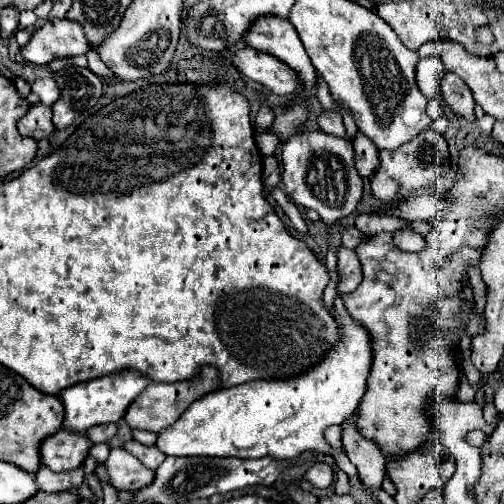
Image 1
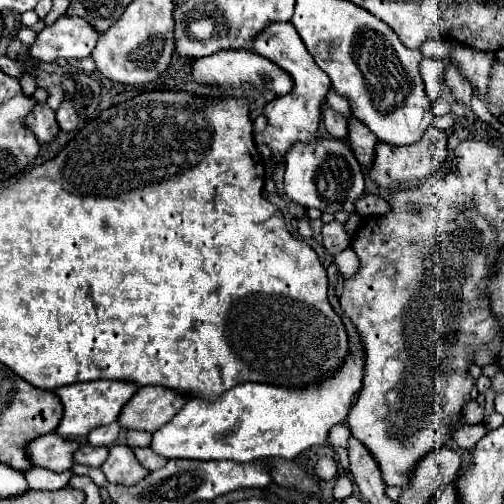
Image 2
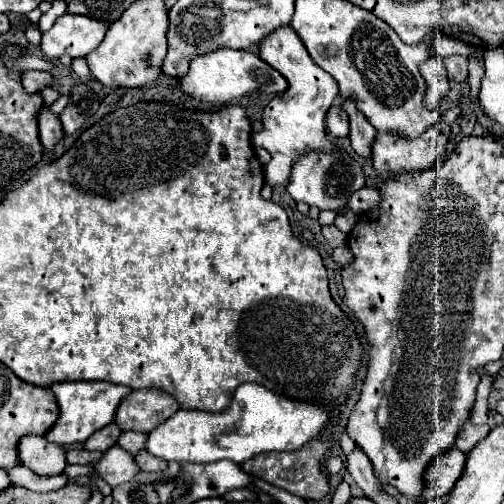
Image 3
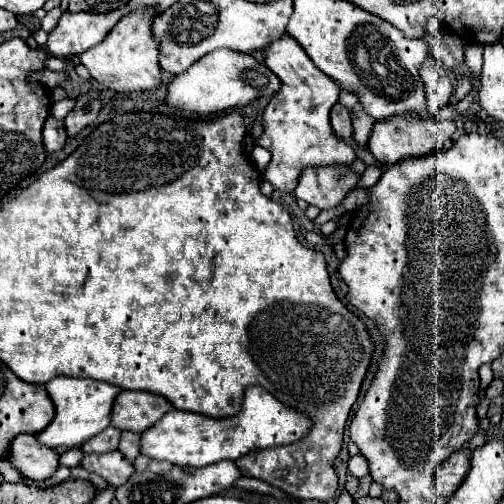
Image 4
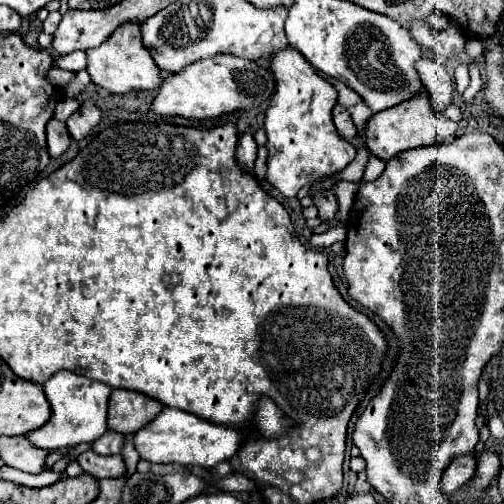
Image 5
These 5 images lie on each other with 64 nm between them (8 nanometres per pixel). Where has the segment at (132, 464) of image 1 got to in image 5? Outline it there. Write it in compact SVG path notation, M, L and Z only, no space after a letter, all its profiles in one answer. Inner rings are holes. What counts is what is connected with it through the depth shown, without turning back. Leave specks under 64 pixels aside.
M88 450L88 452L78 456L78 464L86 474L90 474L98 480L118 478L126 472L126 464L124 464L120 454L118 456L100 456L94 450Z

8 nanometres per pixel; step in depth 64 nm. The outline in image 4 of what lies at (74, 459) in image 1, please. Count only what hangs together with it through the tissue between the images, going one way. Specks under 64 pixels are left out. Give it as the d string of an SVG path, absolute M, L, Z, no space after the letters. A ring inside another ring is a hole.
M20 434L12 440L6 460L32 480L44 480L58 470L58 454L38 444L30 434Z

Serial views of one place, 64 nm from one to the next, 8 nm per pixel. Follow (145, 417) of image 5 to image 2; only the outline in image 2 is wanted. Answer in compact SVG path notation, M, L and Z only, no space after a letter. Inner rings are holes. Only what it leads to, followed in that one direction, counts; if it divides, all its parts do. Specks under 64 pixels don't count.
M144 386L124 404L118 424L128 430L156 432L176 416L188 400L162 386Z

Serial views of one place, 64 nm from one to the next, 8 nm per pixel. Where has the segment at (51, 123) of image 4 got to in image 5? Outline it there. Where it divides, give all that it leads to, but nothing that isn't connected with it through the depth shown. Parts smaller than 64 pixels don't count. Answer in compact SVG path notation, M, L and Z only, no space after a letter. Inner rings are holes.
M52 118L48 122L48 126L46 126L46 134L48 134L48 152L50 152L50 156L52 158L62 156L68 150L70 140L72 140L66 124L62 124L56 118Z

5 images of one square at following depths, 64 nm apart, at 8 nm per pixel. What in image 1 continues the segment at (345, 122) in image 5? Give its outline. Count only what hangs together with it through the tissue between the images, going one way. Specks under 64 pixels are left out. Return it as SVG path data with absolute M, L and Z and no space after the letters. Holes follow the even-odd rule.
M322 112L320 118L318 118L318 124L320 128L326 132L326 134L332 134L332 136L346 136L346 130L344 130L344 124L342 124L342 116L336 114L336 112Z

